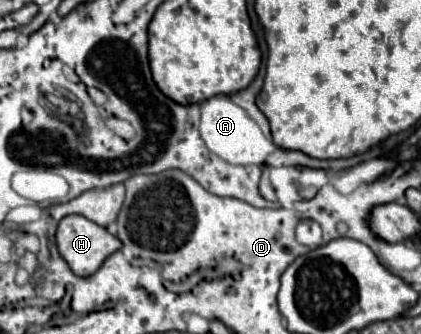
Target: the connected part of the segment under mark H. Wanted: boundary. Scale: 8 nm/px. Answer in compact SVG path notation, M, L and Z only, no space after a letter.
M67 215L67 217L63 217L59 221L59 225L57 225L55 239L57 239L57 249L59 249L61 257L67 261L71 271L75 275L79 275L79 277L93 275L101 267L101 263L121 247L121 241L115 235L111 235L105 227L85 219L83 215Z

